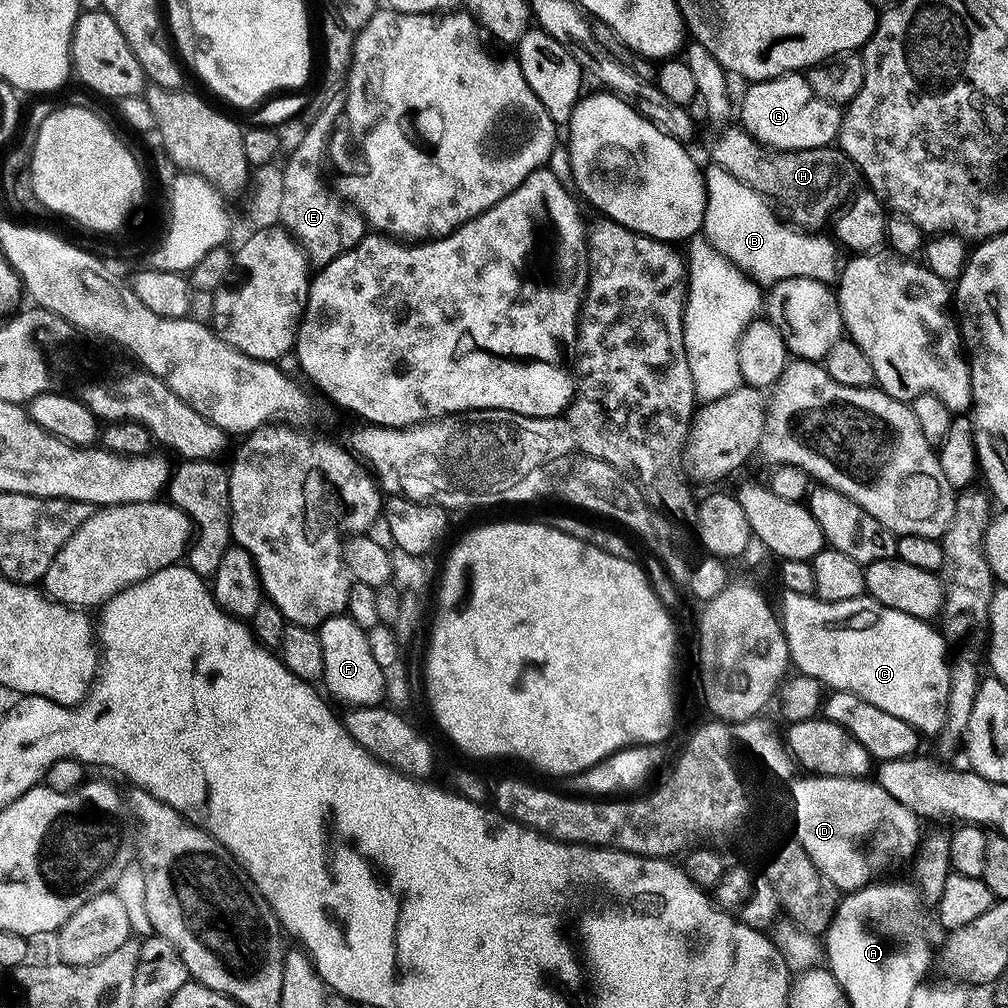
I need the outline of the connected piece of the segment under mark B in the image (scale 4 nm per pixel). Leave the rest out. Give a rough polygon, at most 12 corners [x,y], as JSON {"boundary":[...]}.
{"boundary":[[717,164],[702,236],[761,286],[837,283],[835,239]]}

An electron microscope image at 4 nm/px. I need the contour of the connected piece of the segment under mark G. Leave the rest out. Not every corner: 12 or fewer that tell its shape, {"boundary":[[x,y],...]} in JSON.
{"boundary":[[800,74],[758,80],[738,100],[756,143],[829,147],[841,109]]}

